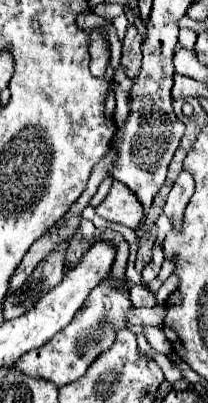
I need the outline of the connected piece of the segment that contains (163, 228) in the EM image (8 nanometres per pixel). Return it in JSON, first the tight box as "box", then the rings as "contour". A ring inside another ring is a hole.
{"box":[156,215,172,245],"contour":[[[160,215],[158,221],[156,221],[156,227],[158,227],[158,243],[162,245],[162,243],[164,243],[164,237],[172,231],[172,219]]]}

